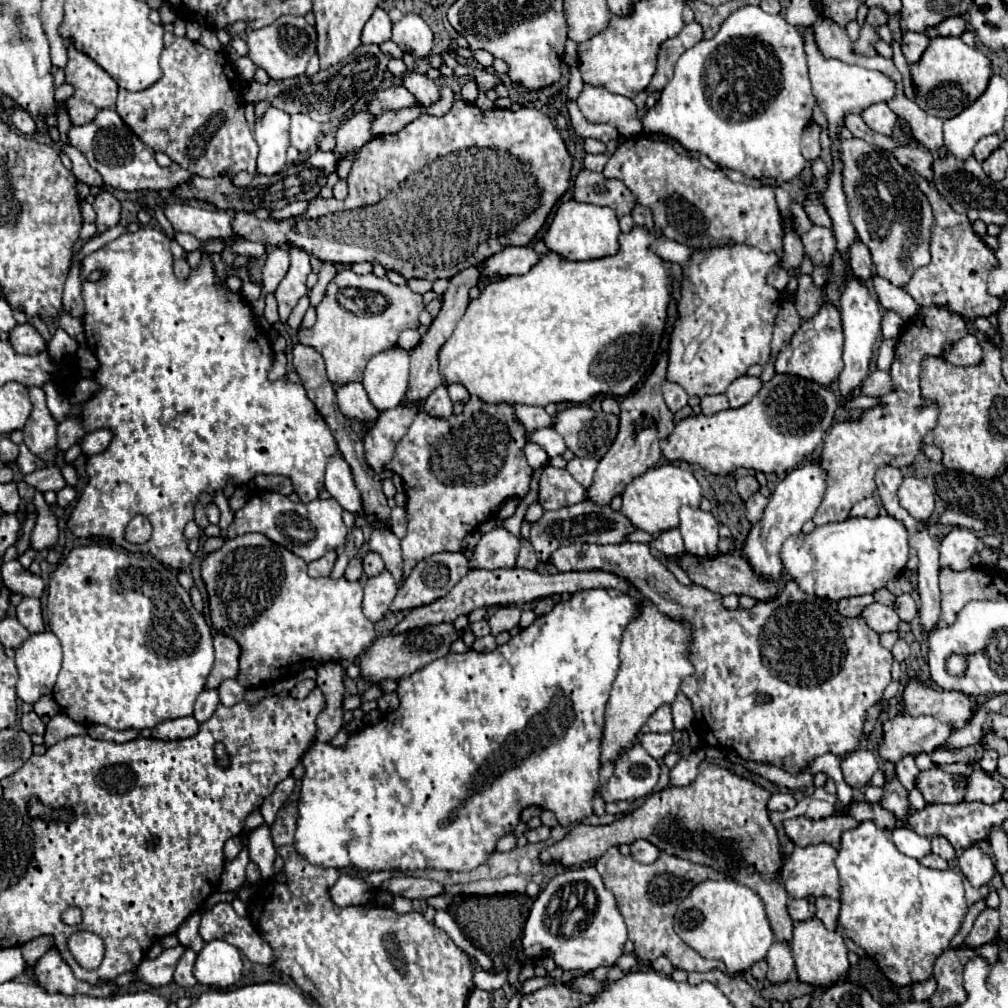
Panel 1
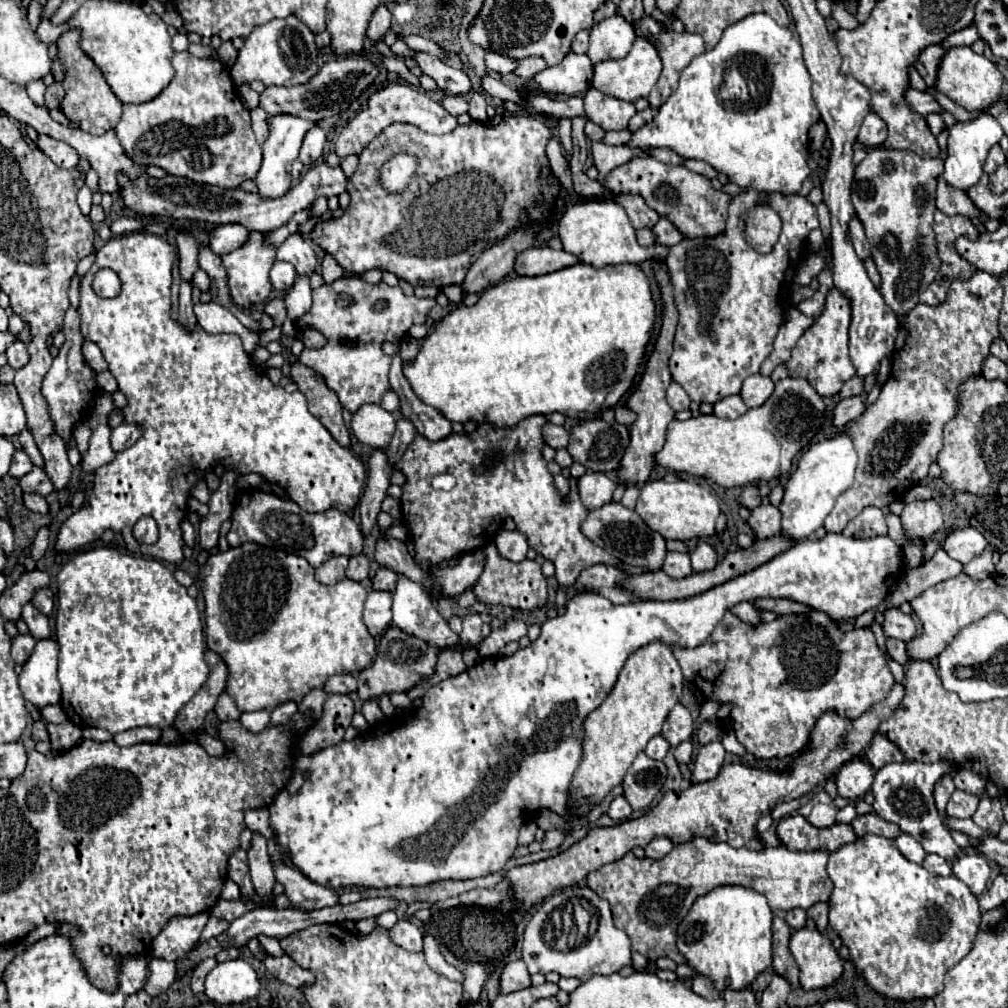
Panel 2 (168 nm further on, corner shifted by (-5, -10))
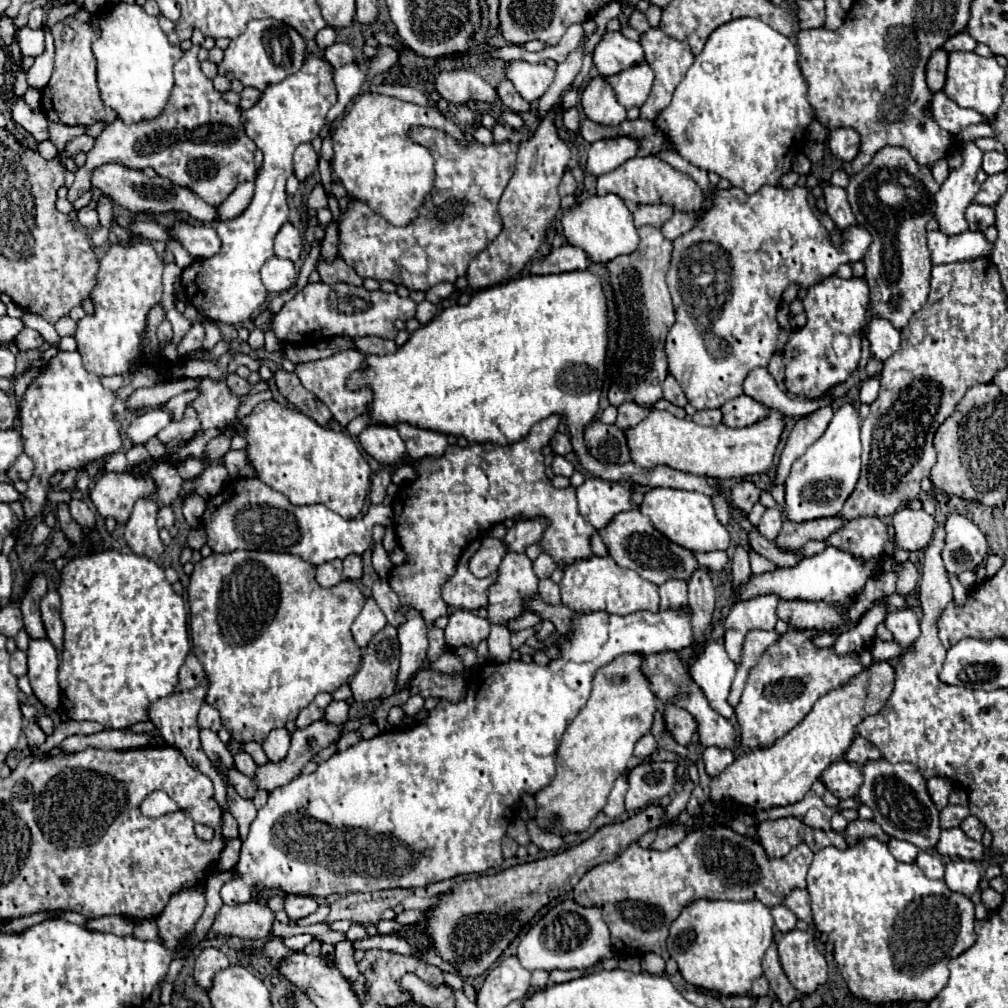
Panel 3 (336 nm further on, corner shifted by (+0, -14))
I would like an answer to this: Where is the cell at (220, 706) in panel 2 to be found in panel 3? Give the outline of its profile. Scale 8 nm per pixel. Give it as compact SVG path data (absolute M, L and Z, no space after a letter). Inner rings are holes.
M202 704L200 714L198 714L198 724L200 724L200 728L210 728L210 730L218 732L222 728L218 708L214 708L212 704Z

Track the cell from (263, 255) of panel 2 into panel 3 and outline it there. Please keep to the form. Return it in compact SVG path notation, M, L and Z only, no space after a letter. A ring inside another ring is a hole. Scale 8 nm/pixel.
M306 56L304 66L286 80L268 86L256 106L242 112L246 134L264 154L264 162L254 180L254 198L250 206L234 220L216 222L222 238L222 250L206 260L196 260L182 272L182 284L192 306L208 320L240 324L248 320L266 302L266 288L260 280L260 268L274 256L274 238L288 222L286 178L292 170L292 154L302 142L312 142L324 128L326 112L336 104L336 86L328 62L318 56Z

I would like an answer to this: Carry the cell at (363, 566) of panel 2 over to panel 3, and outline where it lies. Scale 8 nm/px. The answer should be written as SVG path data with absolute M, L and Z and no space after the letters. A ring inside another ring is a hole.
M350 554L346 560L344 560L344 570L342 570L344 578L348 580L358 580L362 578L362 558L356 556L356 554Z

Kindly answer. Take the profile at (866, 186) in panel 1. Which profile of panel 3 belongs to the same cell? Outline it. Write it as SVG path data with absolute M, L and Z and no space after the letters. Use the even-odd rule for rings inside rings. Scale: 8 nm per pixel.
M892 146L882 148L872 158L872 164L866 170L850 176L850 184L846 188L848 202L852 206L858 224L864 224L864 228L872 232L872 244L862 258L866 266L866 282L870 286L872 314L890 320L892 326L898 330L908 324L908 320L924 306L924 300L928 298L932 262L926 246L926 224L928 220L934 218L936 210L934 194L938 192L938 188L940 186L936 184L930 168L920 166L906 148L892 148Z

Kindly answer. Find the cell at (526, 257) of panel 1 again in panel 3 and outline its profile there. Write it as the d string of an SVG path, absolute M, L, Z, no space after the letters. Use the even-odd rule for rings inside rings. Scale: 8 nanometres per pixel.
M564 244L560 248L554 248L548 256L536 258L530 262L530 274L560 274L560 272L572 272L572 270L586 270L590 266L590 260L586 254L570 244Z

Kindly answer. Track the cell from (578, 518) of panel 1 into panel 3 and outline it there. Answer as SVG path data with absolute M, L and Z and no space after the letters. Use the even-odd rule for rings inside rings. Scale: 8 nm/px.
M638 510L616 514L602 530L598 530L598 534L600 534L602 542L606 544L610 556L616 560L616 564L636 570L642 578L646 578L654 584L664 584L670 578L688 580L690 574L698 568L690 550L670 542L666 536L662 536L658 530L654 530L652 522Z

